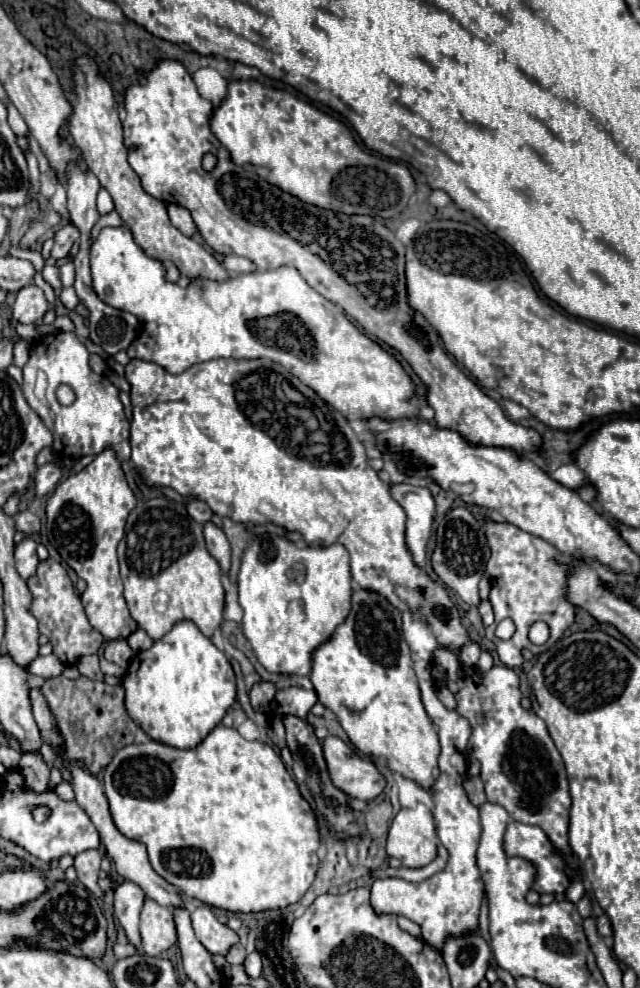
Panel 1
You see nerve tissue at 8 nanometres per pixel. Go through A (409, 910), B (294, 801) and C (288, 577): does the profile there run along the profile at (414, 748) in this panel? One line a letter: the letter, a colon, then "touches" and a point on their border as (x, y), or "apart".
A: touches (421, 699)
B: apart
C: touches (332, 631)

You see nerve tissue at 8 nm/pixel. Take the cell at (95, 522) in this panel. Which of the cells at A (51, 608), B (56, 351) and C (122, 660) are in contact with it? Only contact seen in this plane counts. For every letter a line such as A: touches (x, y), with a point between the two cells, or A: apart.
A: touches (88, 619)
B: touches (112, 450)
C: touches (117, 639)

